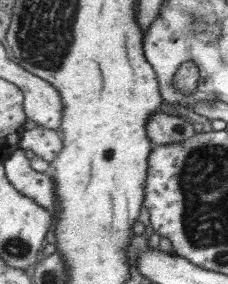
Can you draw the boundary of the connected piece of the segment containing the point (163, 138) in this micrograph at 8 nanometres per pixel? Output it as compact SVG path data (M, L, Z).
M157 111L148 121L148 137L157 146L181 144L192 136L197 136L197 131L193 123L189 123L184 117Z

